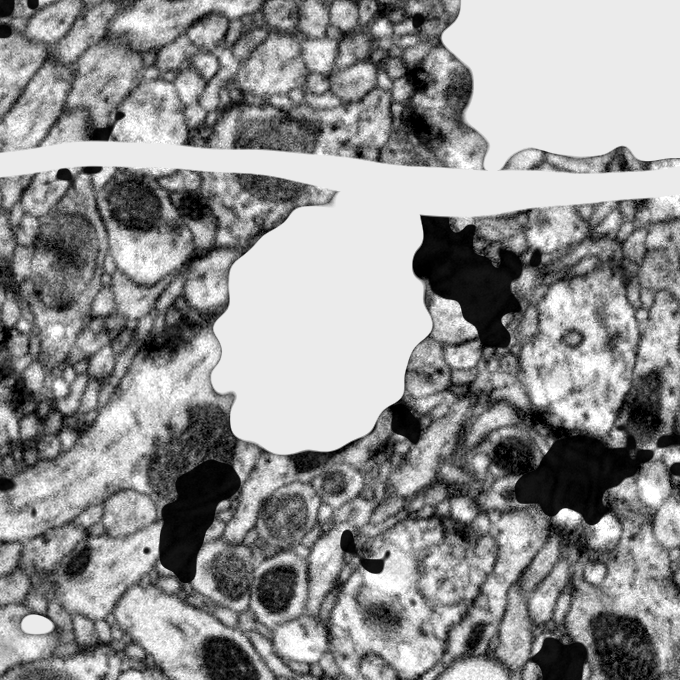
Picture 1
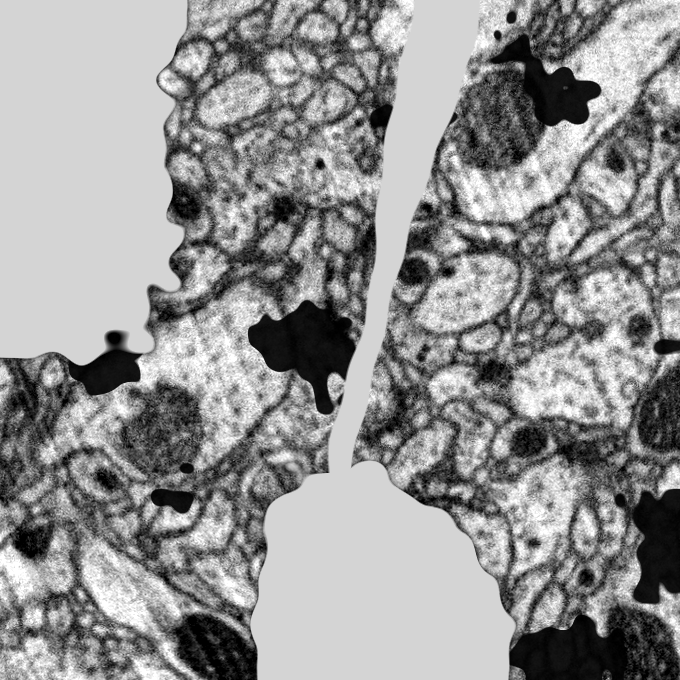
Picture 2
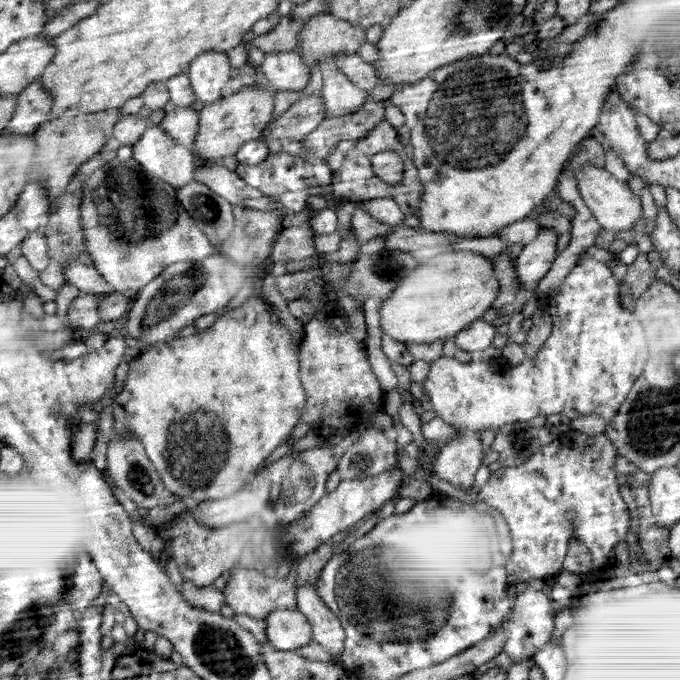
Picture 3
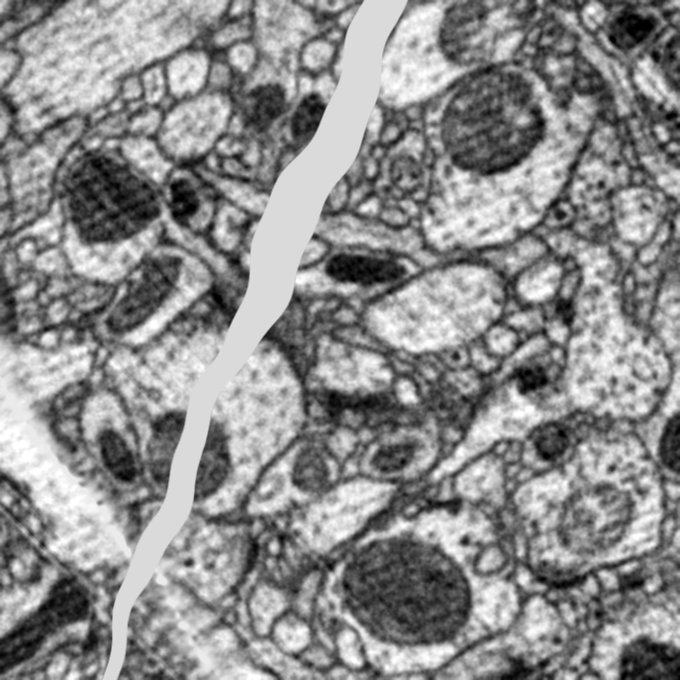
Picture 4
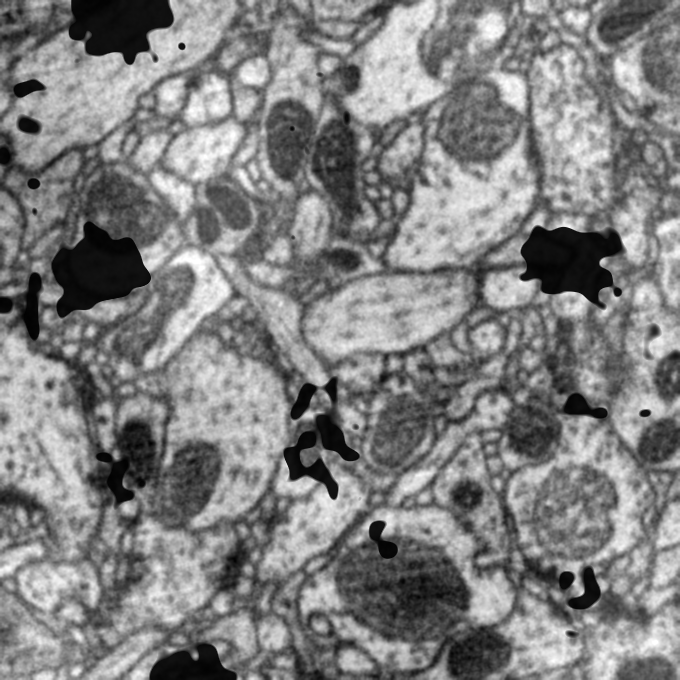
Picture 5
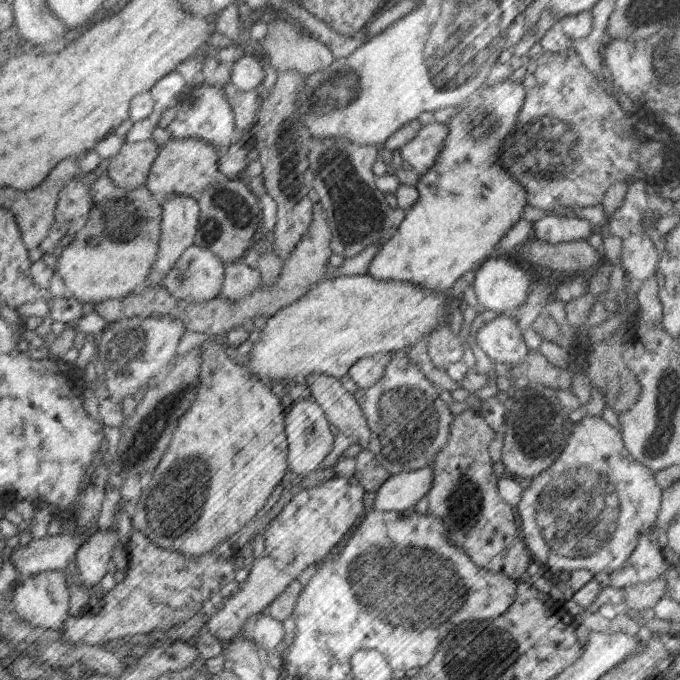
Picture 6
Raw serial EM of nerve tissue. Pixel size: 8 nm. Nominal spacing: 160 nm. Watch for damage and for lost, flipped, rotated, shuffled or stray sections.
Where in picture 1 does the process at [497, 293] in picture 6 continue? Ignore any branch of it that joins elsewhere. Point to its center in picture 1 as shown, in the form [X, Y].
[552, 226]

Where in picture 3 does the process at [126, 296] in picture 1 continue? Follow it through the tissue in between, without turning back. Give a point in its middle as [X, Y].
[87, 279]

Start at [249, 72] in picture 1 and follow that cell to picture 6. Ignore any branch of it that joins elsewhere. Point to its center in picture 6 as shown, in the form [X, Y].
[183, 168]

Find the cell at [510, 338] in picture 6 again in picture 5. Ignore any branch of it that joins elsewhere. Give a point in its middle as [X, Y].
[490, 337]

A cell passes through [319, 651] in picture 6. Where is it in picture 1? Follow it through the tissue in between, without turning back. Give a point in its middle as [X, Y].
[380, 612]

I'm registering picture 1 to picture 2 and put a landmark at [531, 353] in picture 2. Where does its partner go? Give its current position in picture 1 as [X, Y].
[517, 365]

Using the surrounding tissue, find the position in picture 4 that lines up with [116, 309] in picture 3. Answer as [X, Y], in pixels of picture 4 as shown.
[97, 298]

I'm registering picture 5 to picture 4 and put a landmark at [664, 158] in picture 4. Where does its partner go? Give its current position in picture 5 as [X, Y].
[649, 155]

